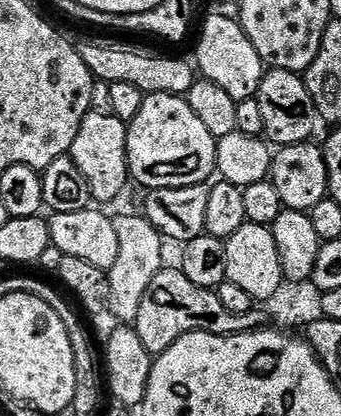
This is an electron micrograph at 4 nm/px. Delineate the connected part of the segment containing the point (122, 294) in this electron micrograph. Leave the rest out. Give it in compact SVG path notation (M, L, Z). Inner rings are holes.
M146 216L114 217L117 230L117 262L107 273L109 278L109 306L111 313L119 319L120 325L134 325L137 318L137 310L141 306L141 300L145 298L145 290L149 290L149 282L157 278L157 274L165 267L163 261L163 244L165 238L147 221Z

